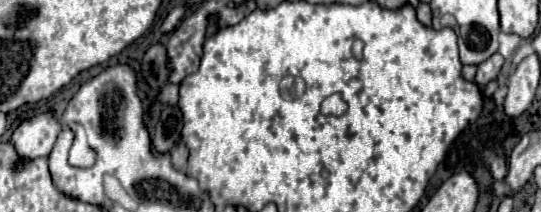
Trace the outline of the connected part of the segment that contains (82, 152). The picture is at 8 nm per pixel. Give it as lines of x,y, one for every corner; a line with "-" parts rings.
74,123
74,143
70,147
70,159
68,159
70,165
86,169
86,167
94,165
94,159
96,159
94,149
88,147
82,127
78,127
78,123

